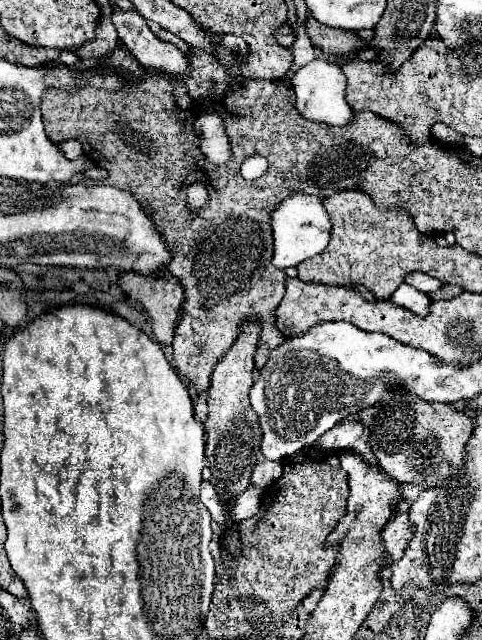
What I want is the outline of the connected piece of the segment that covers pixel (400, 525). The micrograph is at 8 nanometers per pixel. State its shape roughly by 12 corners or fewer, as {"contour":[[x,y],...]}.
{"contour":[[398,513],[382,529],[388,557],[382,567],[402,559],[410,537],[408,513]]}

